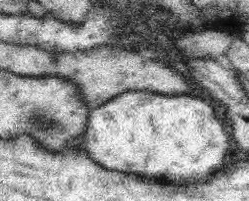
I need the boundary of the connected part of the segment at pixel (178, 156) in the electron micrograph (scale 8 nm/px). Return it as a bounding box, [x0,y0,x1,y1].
[84,92,227,184]

